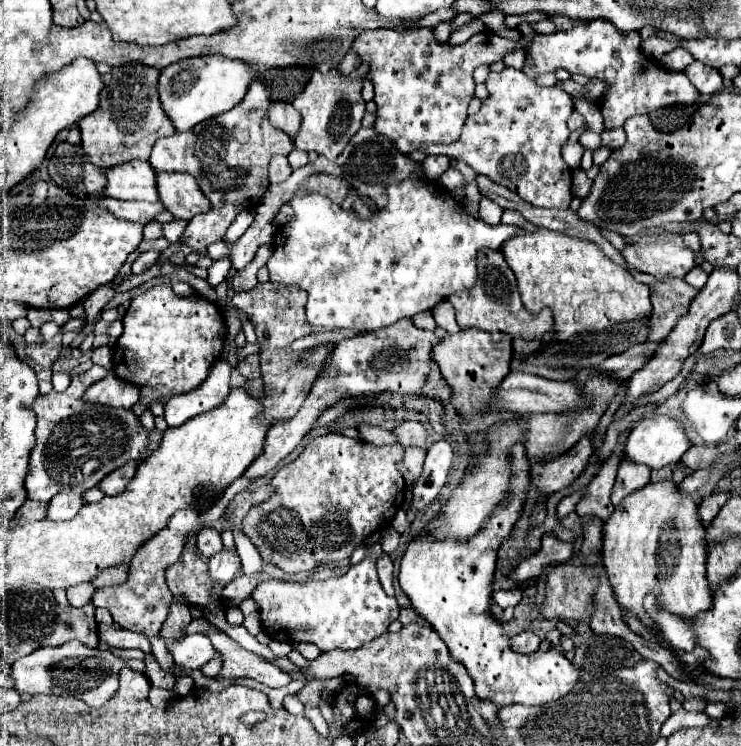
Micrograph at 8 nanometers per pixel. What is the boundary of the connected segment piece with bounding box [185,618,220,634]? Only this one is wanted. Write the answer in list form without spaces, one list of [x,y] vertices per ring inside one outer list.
[[[198,618],[198,619],[193,619],[191,621],[191,623],[185,628],[185,632],[189,634],[197,633],[197,632],[204,633],[211,629],[220,630],[205,618]]]

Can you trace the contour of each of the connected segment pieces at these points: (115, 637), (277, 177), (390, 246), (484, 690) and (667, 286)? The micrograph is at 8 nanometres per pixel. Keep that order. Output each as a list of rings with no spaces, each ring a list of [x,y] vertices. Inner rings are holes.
[[[99,625],[99,637],[103,643],[107,643],[109,647],[121,647],[121,649],[141,649],[141,651],[149,651],[149,639],[141,633],[131,633],[125,629],[113,629],[113,625]]]
[[[275,155],[269,163],[269,181],[271,183],[279,183],[283,179],[287,179],[291,175],[291,165],[287,163],[285,155]]]
[[[419,177],[391,183],[387,187],[385,207],[375,211],[369,219],[359,217],[353,209],[343,209],[319,193],[293,193],[287,203],[293,209],[293,219],[285,223],[283,229],[277,227],[273,239],[275,253],[267,267],[273,285],[297,285],[309,293],[305,305],[307,321],[317,329],[375,331],[393,325],[399,319],[429,311],[437,303],[445,301],[447,295],[475,285],[475,253],[479,247],[499,249],[507,239],[511,239],[511,235],[523,231],[517,225],[489,225],[481,219],[469,217],[447,189]]]
[[[519,447],[519,451],[515,451],[513,475],[515,475],[515,479],[511,479],[511,495],[507,495],[507,499],[499,505],[499,509],[495,509],[495,515],[491,515],[491,519],[487,521],[487,527],[483,527],[483,531],[479,531],[479,535],[475,535],[475,539],[471,539],[471,541],[467,541],[467,543],[455,543],[455,541],[439,541],[439,539],[433,539],[431,531],[437,527],[437,521],[431,521],[431,523],[427,523],[425,531],[423,531],[417,539],[413,539],[413,541],[409,543],[409,547],[407,547],[407,551],[405,551],[403,559],[401,559],[401,569],[399,569],[399,585],[401,585],[403,593],[409,597],[409,601],[411,601],[411,605],[413,605],[415,613],[417,613],[419,617],[423,617],[423,619],[435,629],[435,633],[437,633],[437,635],[443,639],[443,643],[449,647],[449,655],[451,655],[453,659],[457,659],[461,665],[467,667],[467,673],[471,675],[471,679],[475,679],[475,691],[477,691],[477,695],[479,695],[481,699],[489,699],[489,701],[493,701],[497,707],[513,705],[513,703],[521,703],[521,705],[545,705],[545,703],[557,701],[559,697],[567,695],[567,693],[573,689],[573,685],[579,681],[579,671],[573,667],[573,663],[571,663],[563,653],[559,653],[559,651],[555,651],[555,649],[549,649],[549,651],[545,651],[545,653],[543,653],[543,651],[535,651],[535,653],[529,653],[529,655],[515,653],[515,651],[511,649],[511,637],[503,631],[501,623],[495,621],[495,619],[491,617],[491,593],[493,593],[493,579],[495,579],[497,549],[499,549],[501,541],[509,537],[511,527],[513,527],[515,521],[519,519],[521,509],[523,509],[523,501],[525,501],[525,497],[527,497],[527,493],[529,493],[529,485],[531,485],[531,483],[529,483],[529,475],[527,475],[527,459],[523,459],[523,447]]]
[[[631,269],[631,273],[635,275],[637,281],[649,285],[651,289],[653,331],[649,341],[661,341],[673,331],[673,327],[677,325],[677,319],[689,313],[689,305],[697,297],[699,289],[691,287],[683,279],[657,281],[657,279],[651,279],[651,275],[643,275],[635,269]]]

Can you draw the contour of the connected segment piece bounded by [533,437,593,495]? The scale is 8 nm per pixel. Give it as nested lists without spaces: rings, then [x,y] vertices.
[[[583,437],[567,455],[561,455],[559,459],[553,459],[551,463],[545,463],[543,467],[535,467],[533,483],[543,493],[555,493],[571,485],[577,475],[583,473],[589,459],[593,455],[593,441],[591,437]]]

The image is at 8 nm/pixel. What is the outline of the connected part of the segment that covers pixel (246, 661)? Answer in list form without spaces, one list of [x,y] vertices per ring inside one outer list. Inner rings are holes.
[[[209,631],[211,643],[223,655],[223,665],[217,679],[233,679],[233,677],[253,677],[259,683],[269,687],[285,687],[291,683],[289,675],[279,667],[259,659],[255,653],[245,651],[239,643],[235,643],[223,631]]]

